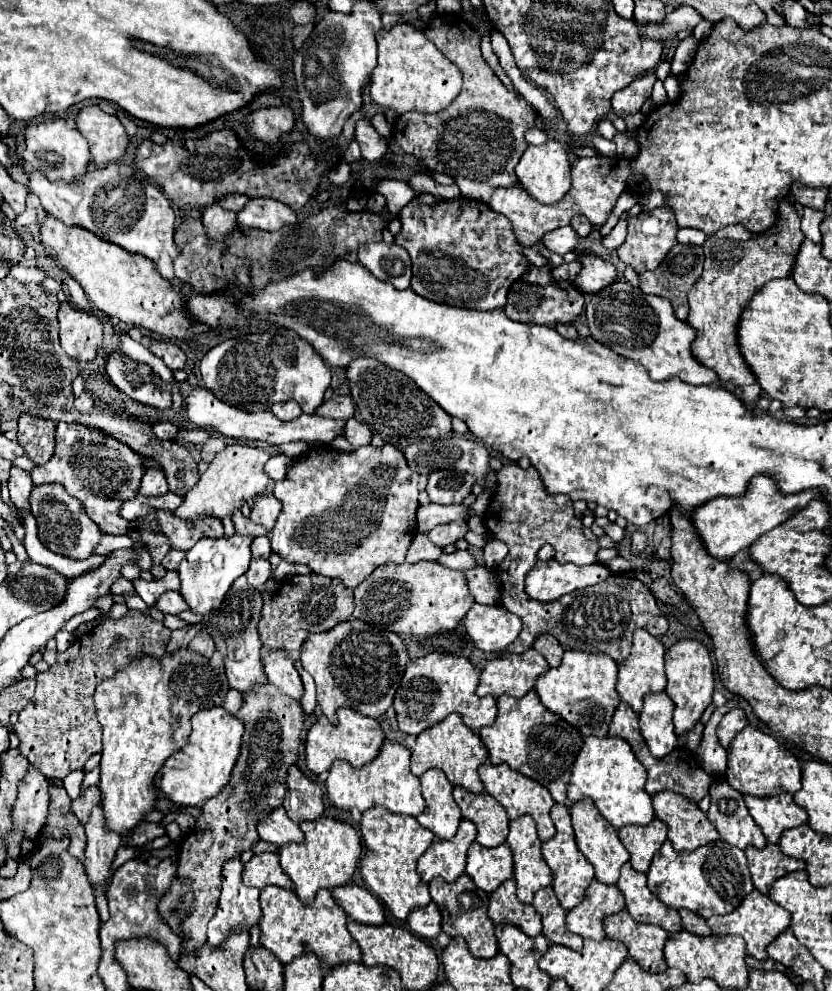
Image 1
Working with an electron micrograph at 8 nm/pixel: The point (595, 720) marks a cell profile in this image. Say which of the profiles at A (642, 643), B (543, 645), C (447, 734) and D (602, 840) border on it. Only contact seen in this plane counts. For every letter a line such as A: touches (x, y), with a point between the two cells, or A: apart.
A: touches (616, 683)
B: touches (561, 661)
C: apart
D: apart

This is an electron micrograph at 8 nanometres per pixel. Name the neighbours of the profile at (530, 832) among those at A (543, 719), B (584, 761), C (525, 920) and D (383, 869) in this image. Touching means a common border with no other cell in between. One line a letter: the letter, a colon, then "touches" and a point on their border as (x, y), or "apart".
A: apart
B: apart
C: touches (517, 896)
D: apart

